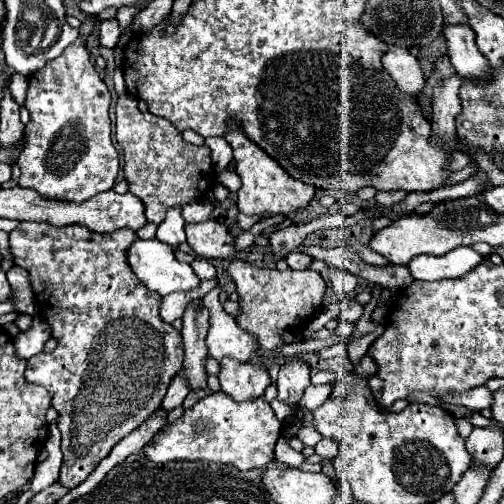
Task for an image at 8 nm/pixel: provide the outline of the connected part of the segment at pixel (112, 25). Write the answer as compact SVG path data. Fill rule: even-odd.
M116 18L100 22L100 46L116 48L118 38L120 38L120 26L118 26Z

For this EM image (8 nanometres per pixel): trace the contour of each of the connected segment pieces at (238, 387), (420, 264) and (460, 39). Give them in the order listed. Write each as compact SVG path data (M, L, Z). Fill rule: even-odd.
M232 358L220 360L218 372L222 392L230 394L236 400L250 400L264 394L264 388L270 382L270 374L264 366L254 366L248 362L238 362Z
M470 246L456 248L444 256L420 254L408 262L408 268L416 280L444 280L444 278L458 278L470 272L476 264L484 258L474 252Z
M468 24L444 26L444 36L446 40L450 36L448 56L460 78L474 78L474 80L490 78L490 64L476 48L476 36Z

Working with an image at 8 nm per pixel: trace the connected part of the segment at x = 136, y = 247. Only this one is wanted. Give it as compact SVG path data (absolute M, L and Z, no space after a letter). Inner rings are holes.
M134 240L132 246L128 248L128 264L132 268L132 272L138 276L138 280L148 288L148 290L156 290L160 296L168 296L172 292L178 290L192 290L200 284L200 278L192 272L190 264L182 264L174 258L174 250L172 246L154 240Z

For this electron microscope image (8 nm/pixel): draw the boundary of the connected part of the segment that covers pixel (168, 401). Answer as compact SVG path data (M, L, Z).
M176 374L176 376L172 378L168 390L166 390L162 408L164 408L166 412L170 412L170 410L182 406L182 400L188 396L188 392L190 392L190 384L188 384L188 380L186 380L182 374Z

